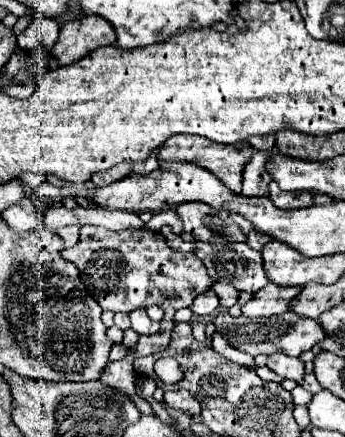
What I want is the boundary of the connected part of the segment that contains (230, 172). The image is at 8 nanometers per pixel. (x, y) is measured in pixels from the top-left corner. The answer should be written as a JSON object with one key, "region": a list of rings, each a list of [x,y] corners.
{"region":[[[177,134],[175,138],[169,138],[163,148],[159,150],[159,160],[171,160],[171,162],[191,162],[197,166],[203,166],[211,174],[215,174],[231,192],[239,194],[239,182],[243,174],[243,166],[247,164],[247,158],[251,158],[253,148],[249,144],[235,144],[235,146],[223,146],[217,142],[211,142],[207,138],[195,138],[191,134]]]}

